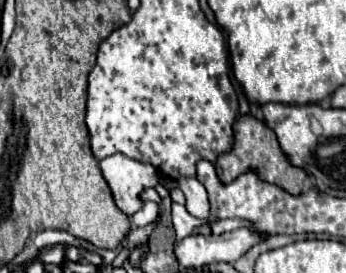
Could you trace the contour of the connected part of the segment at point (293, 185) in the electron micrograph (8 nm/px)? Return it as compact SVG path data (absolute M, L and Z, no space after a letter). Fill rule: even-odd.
M251 115L237 117L237 121L233 123L233 147L231 147L231 151L219 155L219 159L215 161L215 167L217 167L217 175L223 183L233 181L237 175L241 175L249 169L257 169L261 179L275 183L293 195L299 195L303 191L303 181L307 177L307 173L301 167L291 165L291 161L279 147L277 135L265 125L265 121L259 121Z

